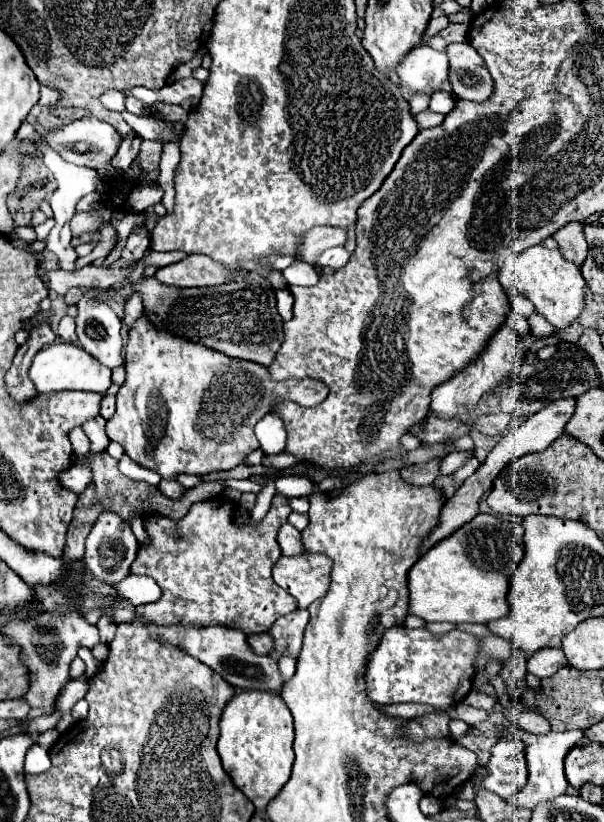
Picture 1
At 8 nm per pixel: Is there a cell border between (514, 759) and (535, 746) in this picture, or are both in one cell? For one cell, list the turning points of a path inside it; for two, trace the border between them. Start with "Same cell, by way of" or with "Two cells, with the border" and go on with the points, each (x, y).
Two cells, with the border (498, 739), (507, 736), (516, 737), (525, 747), (529, 771), (528, 782), (526, 788), (517, 797), (510, 800)

